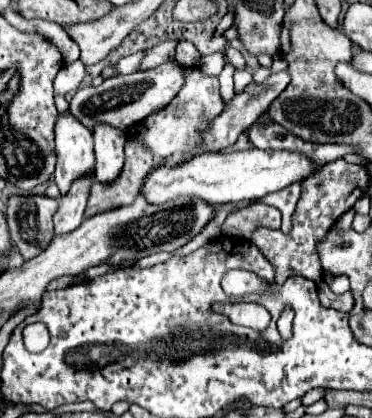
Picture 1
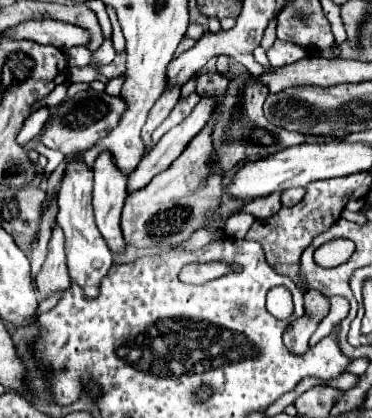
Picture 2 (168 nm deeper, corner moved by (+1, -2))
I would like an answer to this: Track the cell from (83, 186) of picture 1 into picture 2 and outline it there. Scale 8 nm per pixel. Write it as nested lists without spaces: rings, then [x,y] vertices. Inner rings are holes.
[[[59,226],[53,228],[49,248],[47,248],[47,258],[35,276],[35,284],[39,290],[39,296],[45,300],[55,292],[67,290],[71,286],[71,280],[67,276],[67,262],[63,254],[63,230]]]

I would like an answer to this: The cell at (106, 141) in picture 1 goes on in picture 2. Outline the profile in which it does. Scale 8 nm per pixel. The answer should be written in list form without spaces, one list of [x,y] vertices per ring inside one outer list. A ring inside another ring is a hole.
[[[103,152],[103,156],[99,156],[99,160],[95,162],[95,186],[93,186],[93,216],[95,216],[95,224],[99,228],[99,232],[103,234],[103,238],[107,240],[107,246],[113,254],[123,254],[125,252],[125,240],[121,234],[121,210],[127,198],[127,176],[123,176],[115,164],[111,164],[111,156],[107,156],[107,152]]]

